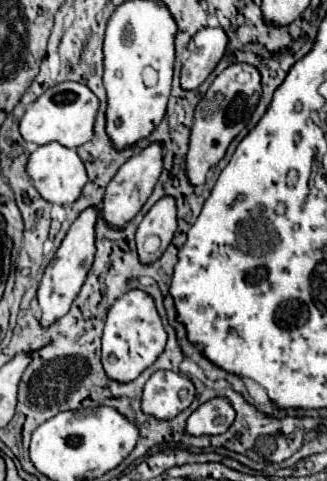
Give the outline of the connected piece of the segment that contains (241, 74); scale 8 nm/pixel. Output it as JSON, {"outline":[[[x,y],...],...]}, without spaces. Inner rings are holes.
{"outline":[[[231,64],[227,66],[209,86],[207,94],[195,108],[195,122],[191,128],[191,144],[187,152],[187,176],[193,186],[205,184],[205,176],[211,166],[215,166],[229,146],[229,142],[245,126],[245,116],[251,116],[255,102],[261,98],[261,74],[251,64]]]}

